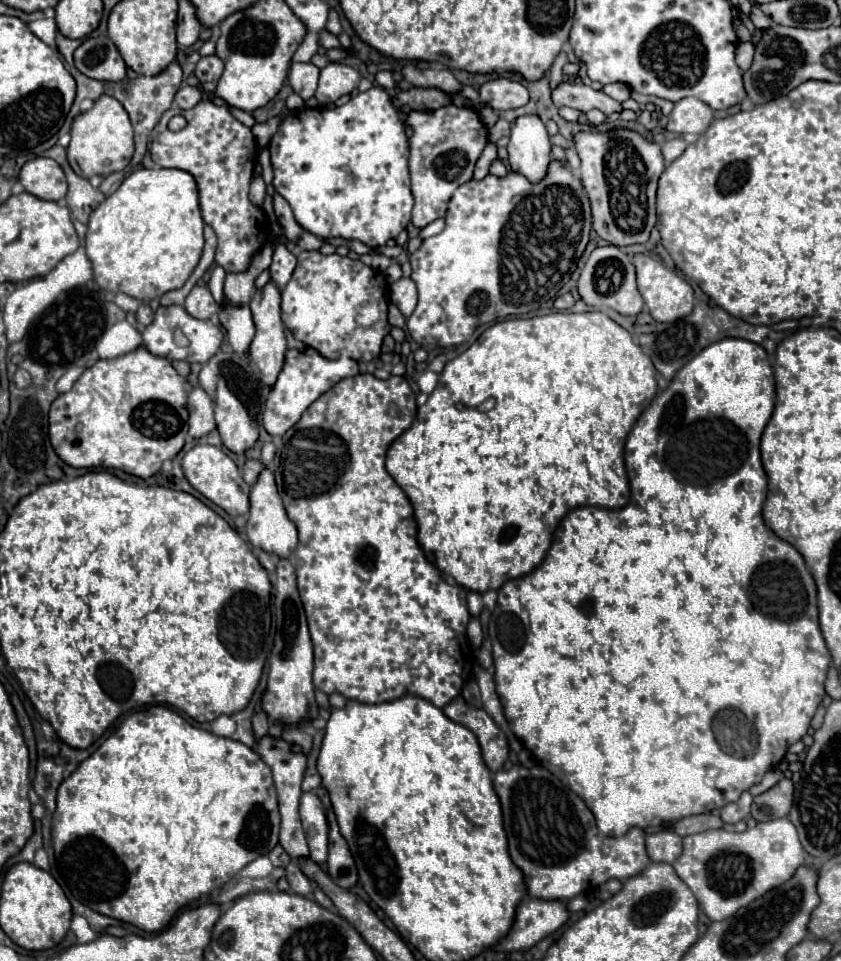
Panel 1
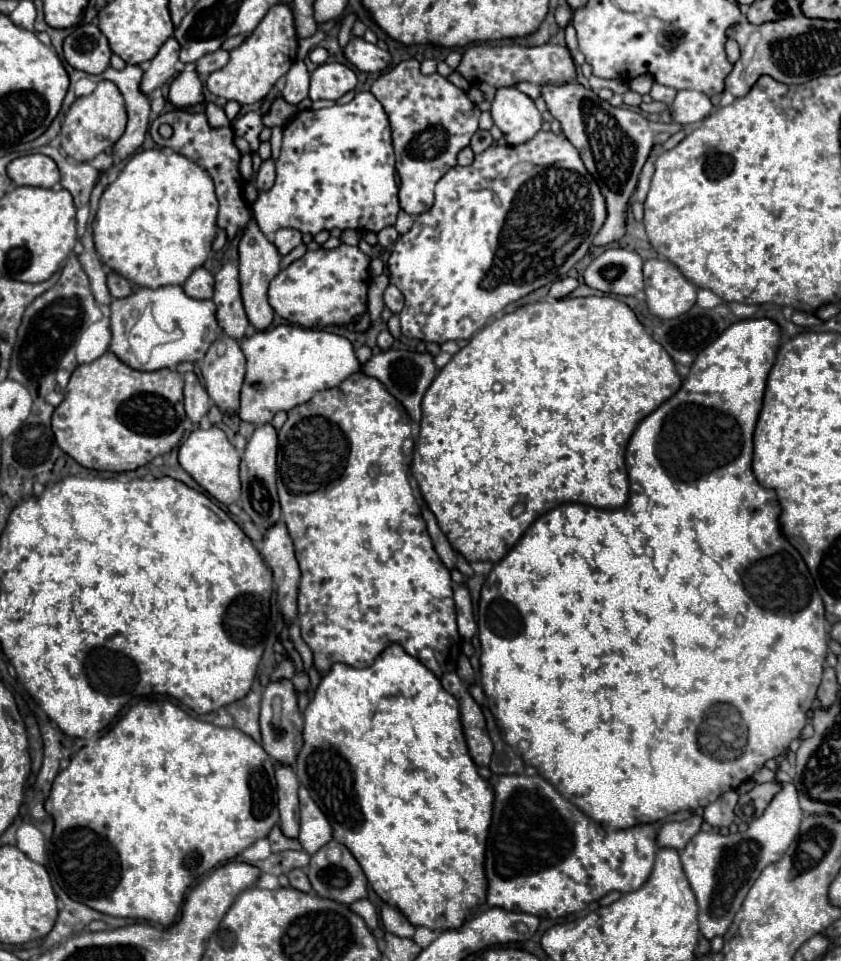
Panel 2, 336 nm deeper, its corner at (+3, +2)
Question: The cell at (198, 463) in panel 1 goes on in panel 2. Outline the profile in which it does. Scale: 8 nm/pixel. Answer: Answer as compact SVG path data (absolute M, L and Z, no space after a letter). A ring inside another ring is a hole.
M219 427L195 429L187 441L179 447L179 465L217 501L231 505L239 501L241 481L239 481L239 451L229 443L227 435Z

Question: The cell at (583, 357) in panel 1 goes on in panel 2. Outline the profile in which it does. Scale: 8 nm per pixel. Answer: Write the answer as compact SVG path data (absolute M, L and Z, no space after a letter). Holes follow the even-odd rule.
M601 295L601 297L563 297L551 301L537 301L531 305L523 305L513 313L505 313L495 319L479 333L471 337L471 341L459 349L451 361L437 373L431 387L427 389L421 409L421 433L419 433L413 453L411 471L419 483L421 495L427 501L429 509L435 513L439 527L443 533L447 531L447 539L455 551L459 551L467 561L493 561L497 563L525 533L529 523L547 509L559 503L583 503L599 509L619 509L625 505L629 497L629 479L625 467L625 447L635 431L635 427L665 403L677 389L681 387L681 377L675 371L675 361L665 353L663 345L653 341L653 337L639 323L635 313L623 301Z

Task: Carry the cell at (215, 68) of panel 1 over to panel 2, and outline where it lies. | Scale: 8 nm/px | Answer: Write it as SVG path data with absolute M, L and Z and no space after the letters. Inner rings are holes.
M219 49L219 51L209 53L209 55L205 55L205 57L201 57L201 59L197 61L197 73L199 73L201 77L207 77L207 75L211 75L213 71L225 67L227 61L229 61L229 51Z

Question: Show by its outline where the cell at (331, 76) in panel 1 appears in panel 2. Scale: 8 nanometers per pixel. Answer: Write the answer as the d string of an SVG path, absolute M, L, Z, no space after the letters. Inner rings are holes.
M323 63L311 73L311 91L309 97L317 99L333 99L337 101L347 91L353 91L357 85L355 71L341 63Z

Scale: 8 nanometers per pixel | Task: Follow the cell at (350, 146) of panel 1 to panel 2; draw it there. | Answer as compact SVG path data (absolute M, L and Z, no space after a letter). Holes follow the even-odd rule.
M357 93L347 105L333 105L329 109L299 111L297 117L283 131L283 147L277 159L277 179L269 191L259 193L251 205L253 217L265 235L277 229L291 227L301 233L317 235L331 229L381 231L395 225L399 213L397 183L395 183L395 153L391 145L391 127L381 103L369 93Z

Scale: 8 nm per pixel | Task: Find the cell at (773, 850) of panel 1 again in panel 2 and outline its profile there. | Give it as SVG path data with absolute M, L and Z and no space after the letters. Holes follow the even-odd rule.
M783 783L781 791L767 805L759 819L749 823L745 833L697 833L687 847L681 851L681 863L691 889L699 905L699 931L705 939L723 935L731 925L737 909L741 909L743 899L759 873L785 855L785 849L797 837L797 829L803 821L803 811L799 807L797 789L793 783Z

